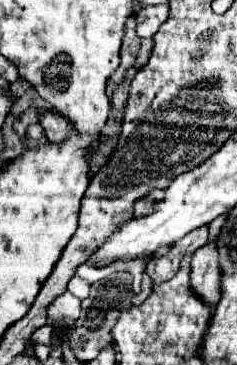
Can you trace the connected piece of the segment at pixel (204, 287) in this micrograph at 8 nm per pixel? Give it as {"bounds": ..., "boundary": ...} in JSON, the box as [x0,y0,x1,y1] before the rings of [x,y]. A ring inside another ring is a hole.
{"bounds":[190,241,220,307],"boundary":[[[214,241],[200,247],[192,255],[190,289],[208,307],[216,307],[220,295],[220,267],[218,267],[218,251],[214,251]]]}

